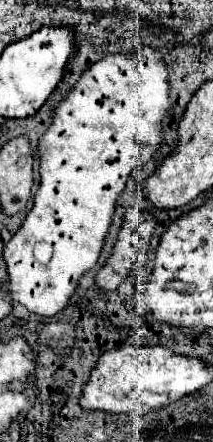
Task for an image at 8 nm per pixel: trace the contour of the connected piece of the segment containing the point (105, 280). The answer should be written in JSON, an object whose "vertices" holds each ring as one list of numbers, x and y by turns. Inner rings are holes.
{"vertices":[[143,213,143,223,137,227,137,231,129,231,129,229,119,231,111,257,95,275,95,283,99,289,103,291,117,289,119,283,133,271,135,265,143,265,147,261,153,229,155,229,153,215],[117,247,119,247,119,253,117,253]]}

